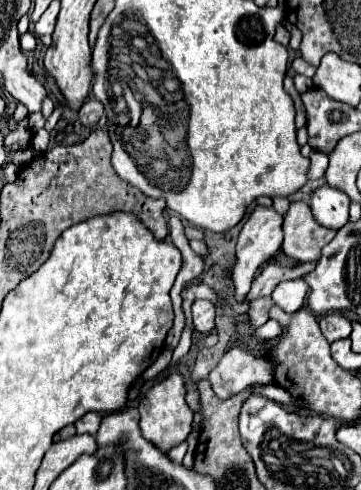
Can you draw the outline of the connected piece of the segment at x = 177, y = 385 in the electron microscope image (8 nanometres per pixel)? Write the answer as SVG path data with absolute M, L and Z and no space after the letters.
M171 373L167 379L155 383L143 395L143 399L139 403L139 415L141 415L141 421L139 421L141 435L147 441L151 441L157 449L161 449L163 453L169 453L169 449L183 443L187 439L187 435L191 433L191 423L193 423L193 411L185 403L183 377L179 373Z

